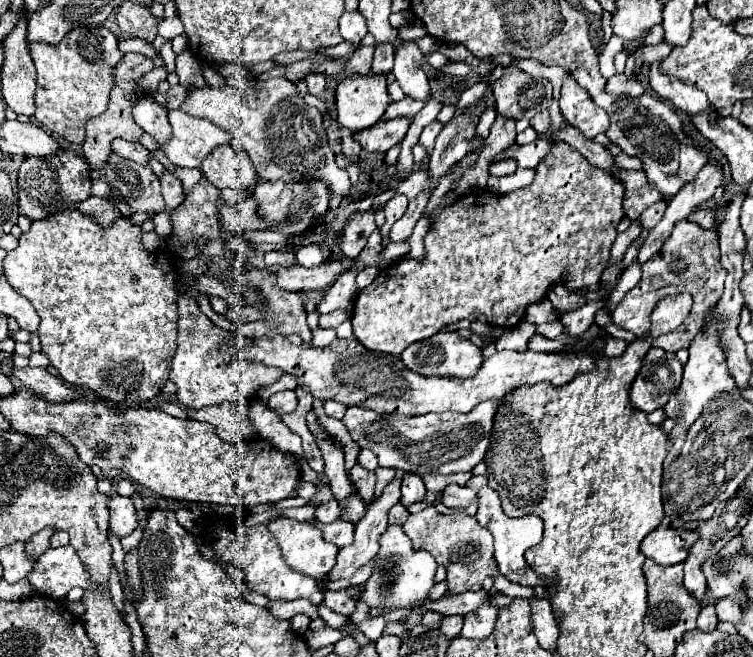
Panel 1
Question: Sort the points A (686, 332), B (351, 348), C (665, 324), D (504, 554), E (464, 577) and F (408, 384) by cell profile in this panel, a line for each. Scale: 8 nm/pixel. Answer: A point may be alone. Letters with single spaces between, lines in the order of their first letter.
A
B F
C
D
E

